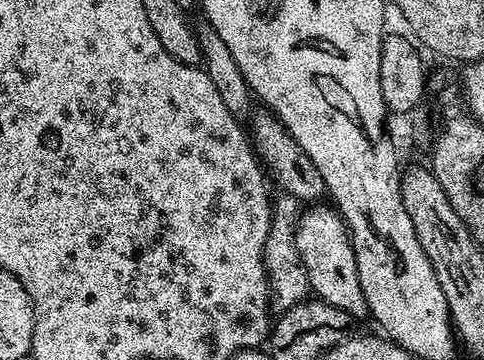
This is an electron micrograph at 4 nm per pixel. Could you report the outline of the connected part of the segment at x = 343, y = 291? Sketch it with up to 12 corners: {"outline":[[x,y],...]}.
{"outline":[[334,208],[297,221],[314,298],[368,314],[351,237]]}

